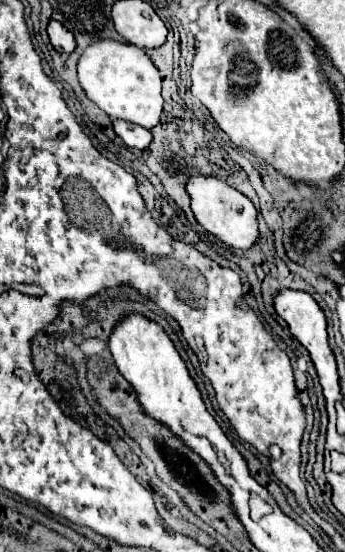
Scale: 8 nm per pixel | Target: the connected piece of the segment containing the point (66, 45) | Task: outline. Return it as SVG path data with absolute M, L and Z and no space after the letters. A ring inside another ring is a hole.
M50 20L48 22L48 36L50 36L50 42L52 42L52 46L60 52L60 54L70 54L74 48L76 48L76 42L74 42L74 36L72 36L72 32L68 30L68 28L64 28L58 20Z

